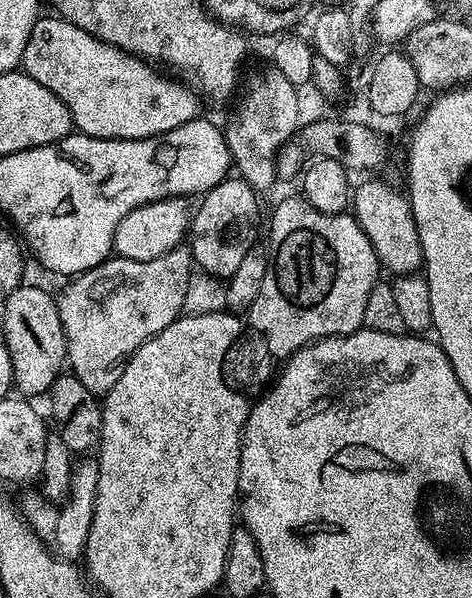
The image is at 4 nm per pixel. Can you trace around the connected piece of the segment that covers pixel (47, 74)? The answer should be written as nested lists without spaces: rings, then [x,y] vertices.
[[[43,16],[38,19],[36,28],[32,28],[32,36],[28,36],[28,48],[24,48],[21,69],[28,76],[32,76],[32,80],[40,80],[40,84],[44,84],[44,88],[48,88],[48,92],[55,94],[68,108],[77,133],[93,138],[151,138],[172,128],[180,128],[180,124],[188,124],[200,114],[199,95],[191,90],[187,83],[174,76],[165,78],[161,69],[155,68],[135,54],[101,42],[99,38],[84,32],[84,28],[76,28],[76,24],[72,24],[66,18]]]

